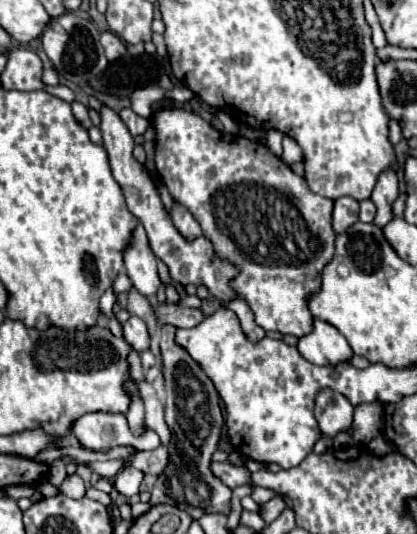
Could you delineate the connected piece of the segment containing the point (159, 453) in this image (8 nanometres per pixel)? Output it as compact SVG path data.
M160 445L154 451L134 451L128 459L122 459L122 461L128 461L132 467L144 471L146 475L160 475L162 469L166 467L168 453L166 453L166 447Z

